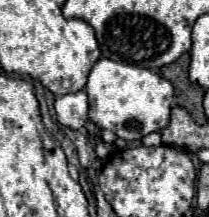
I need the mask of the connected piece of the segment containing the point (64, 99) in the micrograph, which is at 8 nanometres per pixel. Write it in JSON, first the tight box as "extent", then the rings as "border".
{"extent":[54,90,88,128],"border":[[[84,90],[58,96],[54,102],[56,120],[68,128],[82,128],[88,120],[88,96]]]}

